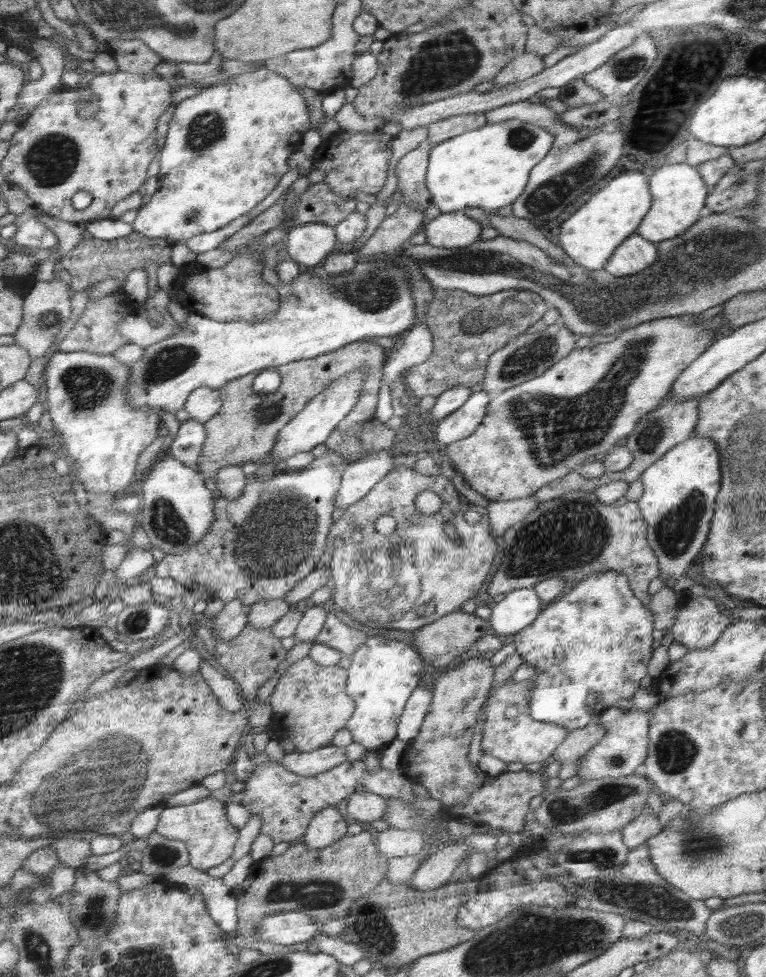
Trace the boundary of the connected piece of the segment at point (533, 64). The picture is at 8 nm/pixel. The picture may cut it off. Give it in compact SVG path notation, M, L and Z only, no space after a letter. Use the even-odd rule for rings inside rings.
M536 53L519 54L493 78L495 86L504 86L506 84L517 84L527 78L536 76L536 73L544 70L543 57Z

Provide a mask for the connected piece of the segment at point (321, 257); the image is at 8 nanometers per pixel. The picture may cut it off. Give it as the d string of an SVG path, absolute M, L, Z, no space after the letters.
M322 223L295 225L286 241L290 260L307 268L320 269L322 263L336 249L336 228Z

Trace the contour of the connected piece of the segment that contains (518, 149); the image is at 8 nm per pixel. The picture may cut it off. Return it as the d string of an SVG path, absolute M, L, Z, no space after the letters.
M512 119L497 122L496 124L490 124L487 122L485 125L482 125L482 128L462 133L461 136L454 136L454 138L450 138L449 140L432 147L430 149L428 172L425 177L425 184L427 185L429 194L431 195L431 203L438 207L441 213L457 211L466 212L467 208L470 207L480 208L484 211L497 211L505 206L512 205L523 194L532 168L548 155L548 151L552 148L553 141L554 138L552 133L547 132L544 128L540 128L538 125L523 120Z

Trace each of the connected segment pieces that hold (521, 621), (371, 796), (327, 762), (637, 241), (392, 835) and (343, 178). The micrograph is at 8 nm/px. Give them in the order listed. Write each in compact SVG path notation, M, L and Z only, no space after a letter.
M534 587L518 588L506 593L500 602L491 605L489 626L498 636L509 640L538 618L544 604Z
M366 790L360 793L354 792L348 797L348 804L346 804L348 816L363 823L380 820L385 815L385 810L385 797Z
M331 743L310 753L287 754L277 762L288 768L290 772L297 773L298 776L309 777L326 772L347 760L345 748L333 746Z
M638 234L630 235L616 248L603 270L614 276L632 276L646 271L658 258L656 243Z
M386 829L378 833L377 848L382 856L398 858L422 853L424 833L417 830Z
M342 132L335 140L325 140L316 150L312 157L313 166L318 170L323 170L327 176L324 176L323 183L329 184L334 193L340 197L356 198L356 193L376 195L390 184L390 160L394 160L394 144L391 143L392 137L382 134L382 132Z

